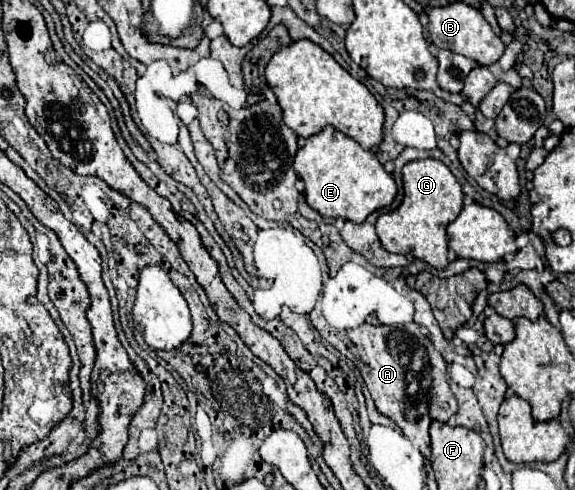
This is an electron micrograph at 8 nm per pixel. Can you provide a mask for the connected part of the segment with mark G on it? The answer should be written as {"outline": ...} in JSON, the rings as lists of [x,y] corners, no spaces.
{"outline":[[[409,161],[403,167],[403,193],[401,205],[389,213],[379,215],[375,223],[383,247],[391,253],[419,257],[435,269],[445,269],[449,265],[445,227],[459,215],[463,207],[463,191],[459,181],[441,161]]]}

